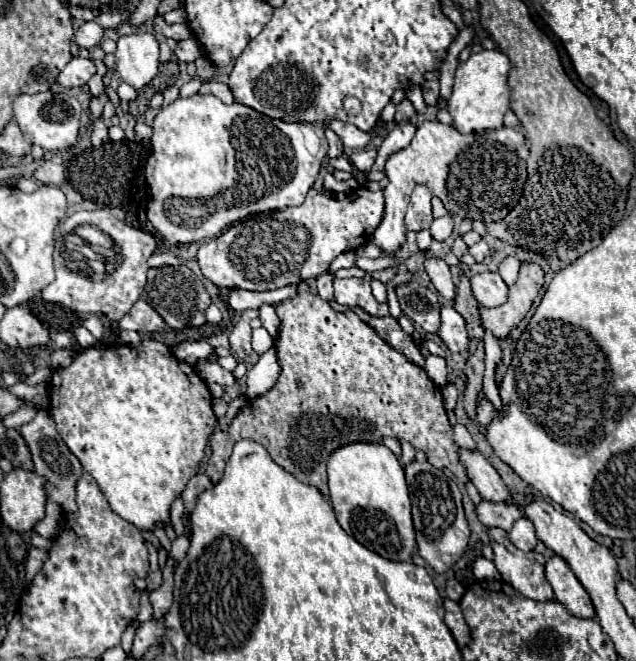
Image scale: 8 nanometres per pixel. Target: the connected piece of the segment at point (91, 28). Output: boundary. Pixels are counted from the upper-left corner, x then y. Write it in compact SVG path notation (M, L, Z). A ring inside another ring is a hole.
M95 21L81 23L79 29L75 31L75 43L85 49L93 49L95 45L101 43L101 39L103 39L103 29Z

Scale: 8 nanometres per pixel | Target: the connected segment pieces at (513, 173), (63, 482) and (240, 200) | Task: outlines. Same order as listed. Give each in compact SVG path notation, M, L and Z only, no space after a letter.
M423 121L417 127L411 145L391 155L385 165L385 175L389 177L389 185L383 189L385 215L371 241L389 255L395 255L405 245L407 227L403 223L403 217L409 205L409 195L419 183L427 185L431 193L443 201L451 217L483 223L497 223L505 219L523 193L527 179L527 157L529 149L525 145L521 129L501 127L497 131L487 131L485 139L485 135L481 133L463 135L453 125Z
M37 413L37 417L31 423L23 425L19 431L21 431L21 435L25 435L25 441L29 443L29 449L31 449L31 455L33 455L33 463L35 463L35 471L39 475L47 477L45 489L47 489L49 499L59 503L65 513L77 513L75 487L77 487L77 481L79 481L79 477L83 473L83 467L81 467L79 459L63 443L61 435L55 429L53 417L49 413Z
M195 93L187 99L177 99L159 109L153 121L153 147L145 165L147 179L147 219L155 231L173 245L215 239L231 223L255 213L301 205L307 191L313 187L321 161L327 155L327 139L323 127L313 123L285 123L265 117L263 113L241 105L225 105L215 95Z

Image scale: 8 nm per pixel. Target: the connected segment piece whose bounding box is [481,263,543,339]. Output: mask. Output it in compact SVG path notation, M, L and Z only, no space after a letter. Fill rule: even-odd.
M523 263L519 271L519 279L509 287L509 301L501 307L487 309L481 307L481 321L485 329L491 329L497 339L507 337L511 329L515 329L527 311L533 305L533 299L539 295L543 287L543 269L535 263Z

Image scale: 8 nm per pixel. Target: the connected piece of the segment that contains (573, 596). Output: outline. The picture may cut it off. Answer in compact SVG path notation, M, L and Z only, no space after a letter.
M555 555L547 559L545 577L553 587L555 599L563 603L569 609L569 613L573 613L579 619L595 617L595 609L589 593L583 589L583 585L579 583L579 579L575 577L575 573L571 571L571 567L565 563L563 557Z

